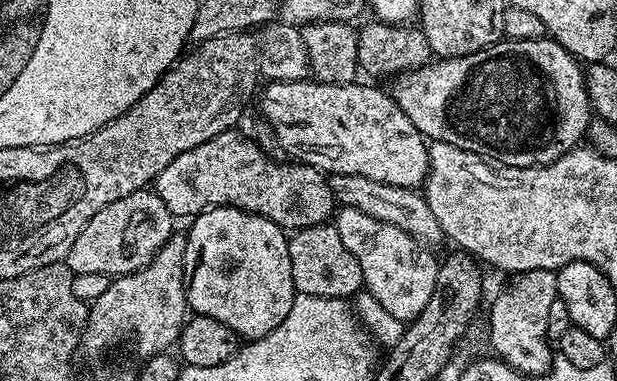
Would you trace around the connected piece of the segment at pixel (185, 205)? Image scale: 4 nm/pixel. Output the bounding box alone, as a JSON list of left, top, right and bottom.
[155,132,335,231]

